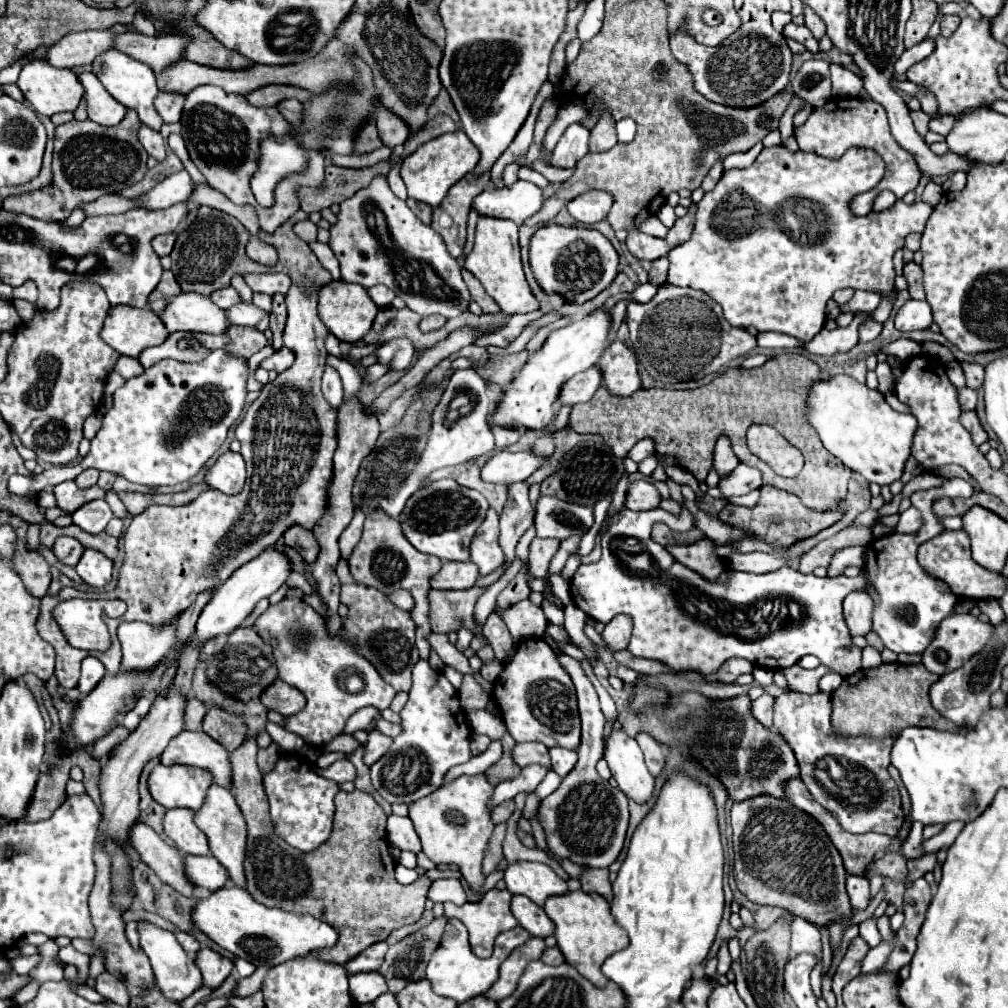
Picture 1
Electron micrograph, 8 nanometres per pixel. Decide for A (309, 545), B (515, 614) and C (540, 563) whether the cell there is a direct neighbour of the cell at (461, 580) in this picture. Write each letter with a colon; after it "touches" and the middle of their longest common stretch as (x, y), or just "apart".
A: apart
B: apart
C: apart

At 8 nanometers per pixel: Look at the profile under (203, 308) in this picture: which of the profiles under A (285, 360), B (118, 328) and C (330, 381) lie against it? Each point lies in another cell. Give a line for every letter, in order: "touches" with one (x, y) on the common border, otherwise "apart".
A: apart
B: touches (163, 323)
C: apart

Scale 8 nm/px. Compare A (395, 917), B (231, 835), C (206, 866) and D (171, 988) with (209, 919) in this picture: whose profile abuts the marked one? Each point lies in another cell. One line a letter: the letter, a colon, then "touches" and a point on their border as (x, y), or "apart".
A: touches (298, 913)
B: touches (236, 885)
C: touches (221, 888)
D: apart

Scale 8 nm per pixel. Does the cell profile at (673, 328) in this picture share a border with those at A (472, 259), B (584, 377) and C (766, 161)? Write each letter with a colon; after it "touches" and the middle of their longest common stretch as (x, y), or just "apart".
A: apart
B: apart
C: touches (709, 297)

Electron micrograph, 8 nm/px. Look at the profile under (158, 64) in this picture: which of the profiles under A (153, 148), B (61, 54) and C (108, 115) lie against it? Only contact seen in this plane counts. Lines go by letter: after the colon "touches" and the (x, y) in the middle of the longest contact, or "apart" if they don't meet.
A: apart
B: touches (112, 41)
C: apart

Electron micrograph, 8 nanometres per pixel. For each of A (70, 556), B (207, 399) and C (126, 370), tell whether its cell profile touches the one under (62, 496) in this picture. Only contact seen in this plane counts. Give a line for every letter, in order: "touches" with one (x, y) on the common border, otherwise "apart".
A: apart
B: touches (64, 481)
C: apart

